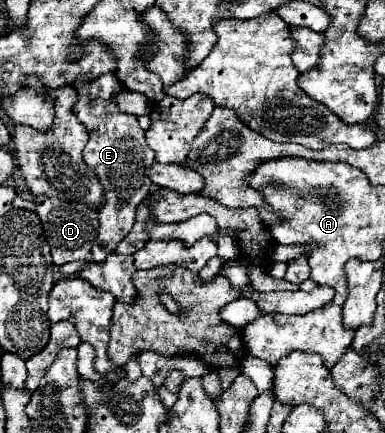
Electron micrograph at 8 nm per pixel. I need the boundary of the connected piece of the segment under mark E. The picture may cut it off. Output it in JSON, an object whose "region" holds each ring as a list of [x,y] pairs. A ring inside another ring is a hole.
{"region":[[[104,73],[96,77],[96,81],[74,83],[78,99],[72,107],[72,113],[90,133],[90,141],[84,147],[84,163],[96,173],[104,187],[106,201],[100,207],[100,229],[98,237],[92,245],[92,261],[104,263],[110,253],[118,247],[118,243],[128,235],[134,225],[134,211],[138,203],[148,197],[152,181],[146,171],[154,161],[154,151],[148,147],[144,139],[144,129],[138,125],[138,117],[122,113],[116,103],[116,93],[124,87],[114,73]]]}

